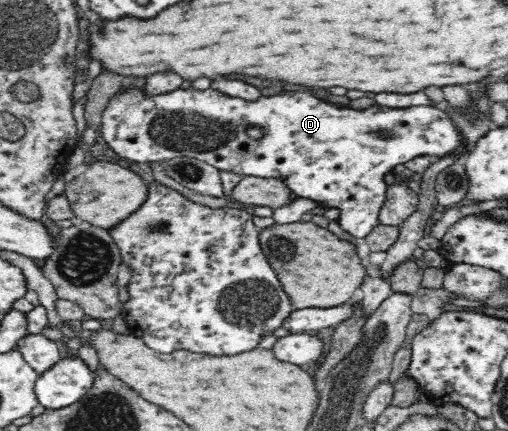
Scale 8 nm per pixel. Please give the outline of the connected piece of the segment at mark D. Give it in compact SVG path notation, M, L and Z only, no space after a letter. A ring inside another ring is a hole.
M132 90L122 96L114 96L108 102L102 118L101 134L107 146L125 160L151 163L190 156L211 164L219 171L230 170L243 177L281 178L298 197L313 200L321 206L338 208L338 224L354 238L364 238L380 224L378 215L387 189L382 179L384 174L397 164L404 164L420 155L435 158L444 156L461 143L450 116L435 106L390 108L375 104L367 110L358 111L324 103L306 92L288 92L269 97L262 95L256 102L246 102L240 98L222 96L214 90L176 90L155 96ZM250 126L262 127L266 135L259 141L248 139L244 130Z

